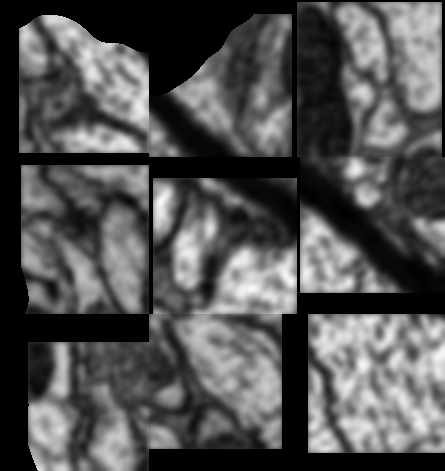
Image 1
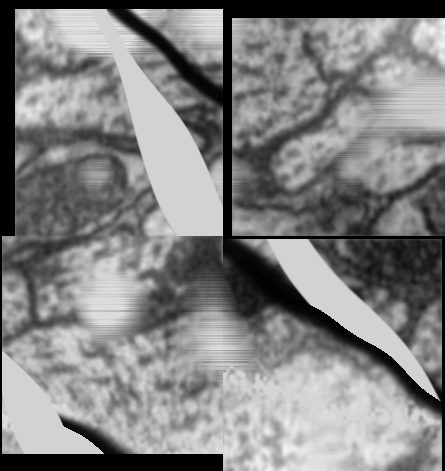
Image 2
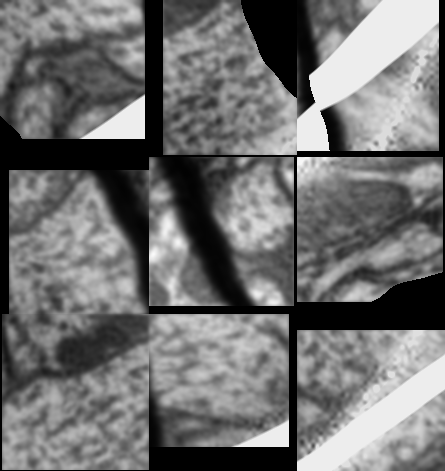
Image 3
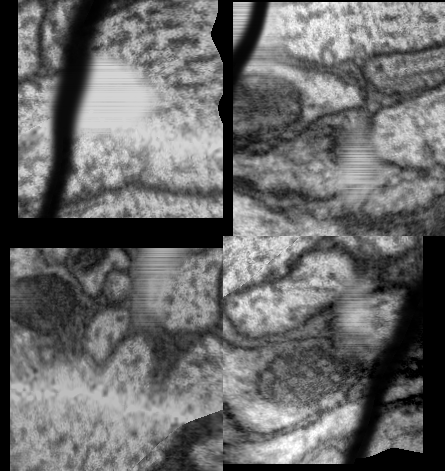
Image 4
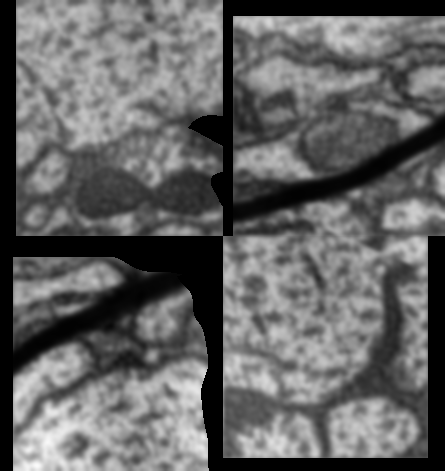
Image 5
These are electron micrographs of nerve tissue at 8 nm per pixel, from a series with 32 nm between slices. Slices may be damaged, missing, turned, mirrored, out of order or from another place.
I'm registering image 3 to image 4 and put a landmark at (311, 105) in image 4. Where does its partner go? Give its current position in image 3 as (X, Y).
(418, 192)

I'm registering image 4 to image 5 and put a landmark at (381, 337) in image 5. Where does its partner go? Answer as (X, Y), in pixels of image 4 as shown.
(170, 389)

